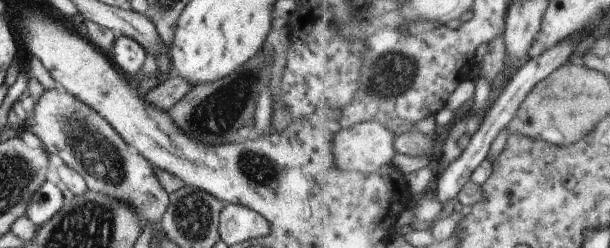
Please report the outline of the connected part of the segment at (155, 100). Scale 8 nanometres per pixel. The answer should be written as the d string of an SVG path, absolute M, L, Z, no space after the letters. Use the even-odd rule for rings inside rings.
M172 73L166 81L157 84L147 94L143 94L143 100L147 100L147 104L151 104L151 106L155 106L159 110L166 111L178 100L181 100L191 88L193 86L185 78L181 78L176 73Z

